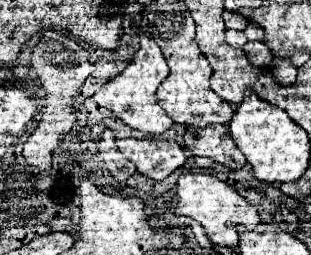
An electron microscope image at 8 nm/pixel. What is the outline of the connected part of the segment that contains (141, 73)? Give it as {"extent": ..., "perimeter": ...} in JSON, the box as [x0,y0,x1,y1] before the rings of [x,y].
{"extent":[93,33,173,133],"perimeter":[[[141,33],[141,47],[139,51],[135,53],[133,61],[125,67],[123,73],[119,73],[117,77],[113,77],[111,81],[107,81],[95,95],[93,99],[113,111],[123,123],[127,123],[129,127],[133,129],[139,129],[139,131],[145,131],[145,133],[163,133],[167,131],[173,121],[171,117],[167,117],[167,113],[157,105],[157,99],[155,99],[155,91],[159,87],[159,83],[169,75],[169,67],[165,63],[165,57],[159,49],[159,45],[147,37],[145,33]]]}

